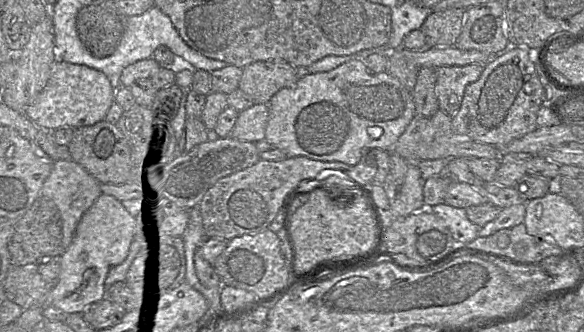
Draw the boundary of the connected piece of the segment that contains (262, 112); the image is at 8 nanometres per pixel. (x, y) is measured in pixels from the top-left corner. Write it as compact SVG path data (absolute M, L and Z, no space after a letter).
M256 103L241 111L228 137L256 143L265 139L266 126L269 119L268 104Z

